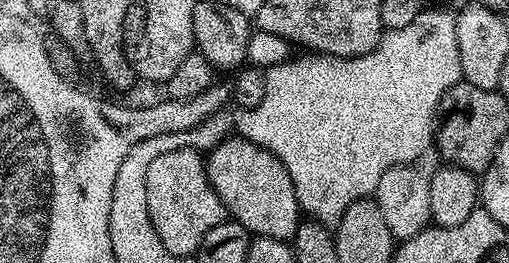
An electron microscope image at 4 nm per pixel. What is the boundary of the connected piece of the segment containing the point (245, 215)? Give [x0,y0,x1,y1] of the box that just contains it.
[207,134,302,241]

